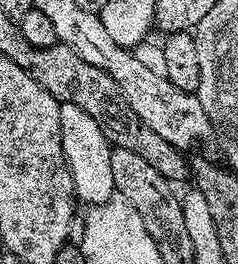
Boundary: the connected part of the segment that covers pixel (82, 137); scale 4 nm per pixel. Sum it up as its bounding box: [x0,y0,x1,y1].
[60,101,116,207]

